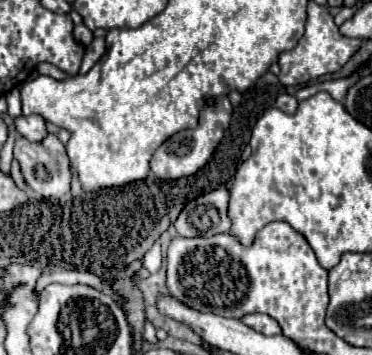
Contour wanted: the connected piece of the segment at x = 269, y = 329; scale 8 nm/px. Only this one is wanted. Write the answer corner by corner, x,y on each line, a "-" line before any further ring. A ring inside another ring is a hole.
254,313
254,315
246,315
242,321
244,321
248,327
252,327
254,331
262,333
262,335
276,335
276,333
280,333
278,323
276,323
272,317
268,317
268,315

